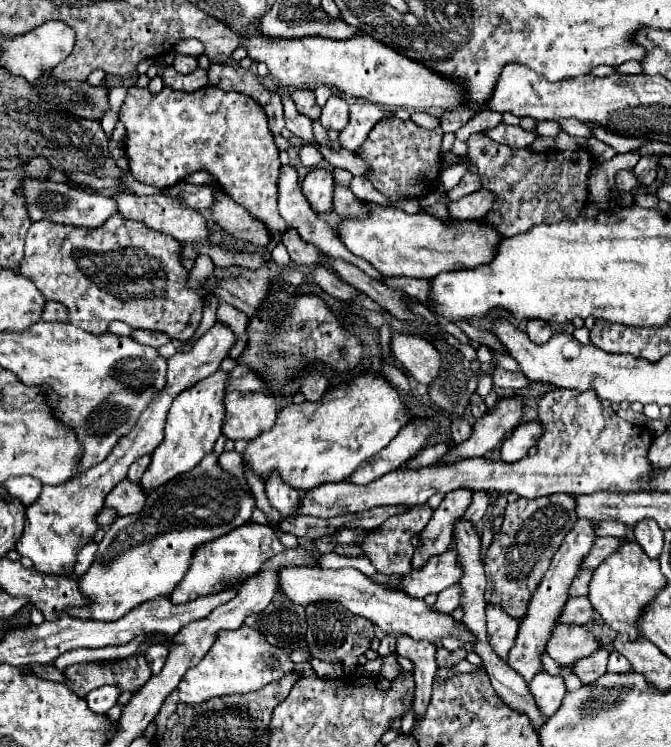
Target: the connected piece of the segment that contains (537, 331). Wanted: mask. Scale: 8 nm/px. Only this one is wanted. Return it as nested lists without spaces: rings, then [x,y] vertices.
[[[529,319],[527,321],[527,335],[531,337],[533,343],[545,343],[553,333],[551,333],[551,325],[547,321]]]

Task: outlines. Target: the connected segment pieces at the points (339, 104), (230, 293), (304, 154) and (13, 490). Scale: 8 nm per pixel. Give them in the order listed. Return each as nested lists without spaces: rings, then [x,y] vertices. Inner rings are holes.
[[[331,95],[329,101],[323,105],[323,113],[321,113],[321,125],[325,129],[337,129],[343,131],[345,125],[349,123],[349,105],[345,99]]]
[[[239,265],[215,267],[213,275],[217,279],[213,293],[219,295],[221,301],[243,311],[247,317],[255,315],[259,303],[263,303],[263,299],[269,295],[271,271],[267,265],[255,271]]]
[[[303,146],[299,152],[302,165],[308,168],[316,168],[323,161],[323,156],[313,146]],[[316,161],[316,162],[313,162]]]
[[[15,477],[15,479],[7,479],[3,483],[3,489],[11,497],[17,497],[25,507],[31,505],[39,497],[41,487],[43,487],[43,483],[39,483],[39,479],[35,479],[35,477]]]

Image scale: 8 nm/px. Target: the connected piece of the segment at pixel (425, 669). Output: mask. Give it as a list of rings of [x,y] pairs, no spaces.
[[[399,635],[397,637],[397,653],[411,659],[415,663],[413,675],[415,675],[415,699],[413,699],[413,711],[415,719],[423,717],[423,711],[427,709],[427,699],[431,695],[431,683],[437,673],[437,661],[435,661],[435,651],[437,647],[431,641],[417,641],[411,639],[409,635]]]

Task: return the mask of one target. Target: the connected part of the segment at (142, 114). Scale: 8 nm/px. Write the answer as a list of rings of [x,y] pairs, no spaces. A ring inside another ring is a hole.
[[[211,85],[193,93],[163,87],[157,95],[149,89],[131,87],[119,119],[127,129],[125,153],[137,181],[165,189],[195,171],[209,171],[235,203],[265,223],[271,235],[265,251],[271,253],[281,243],[281,235],[289,227],[277,211],[279,149],[267,127],[267,115],[251,97],[237,91],[219,91]]]

